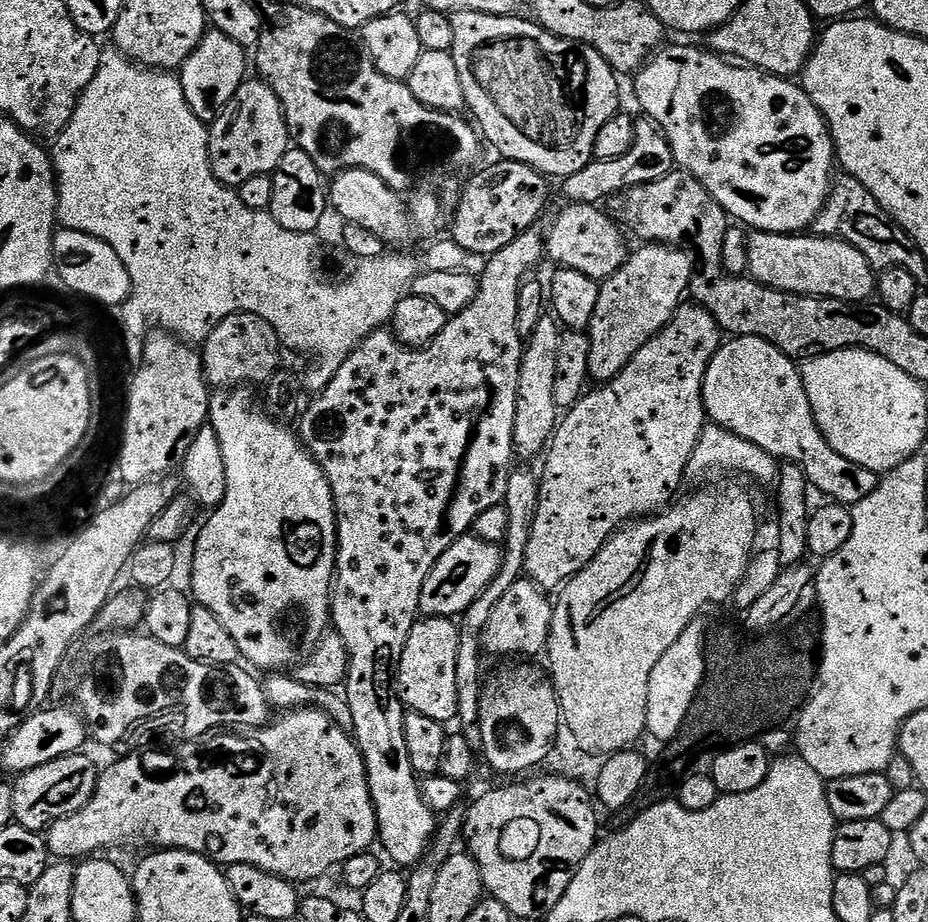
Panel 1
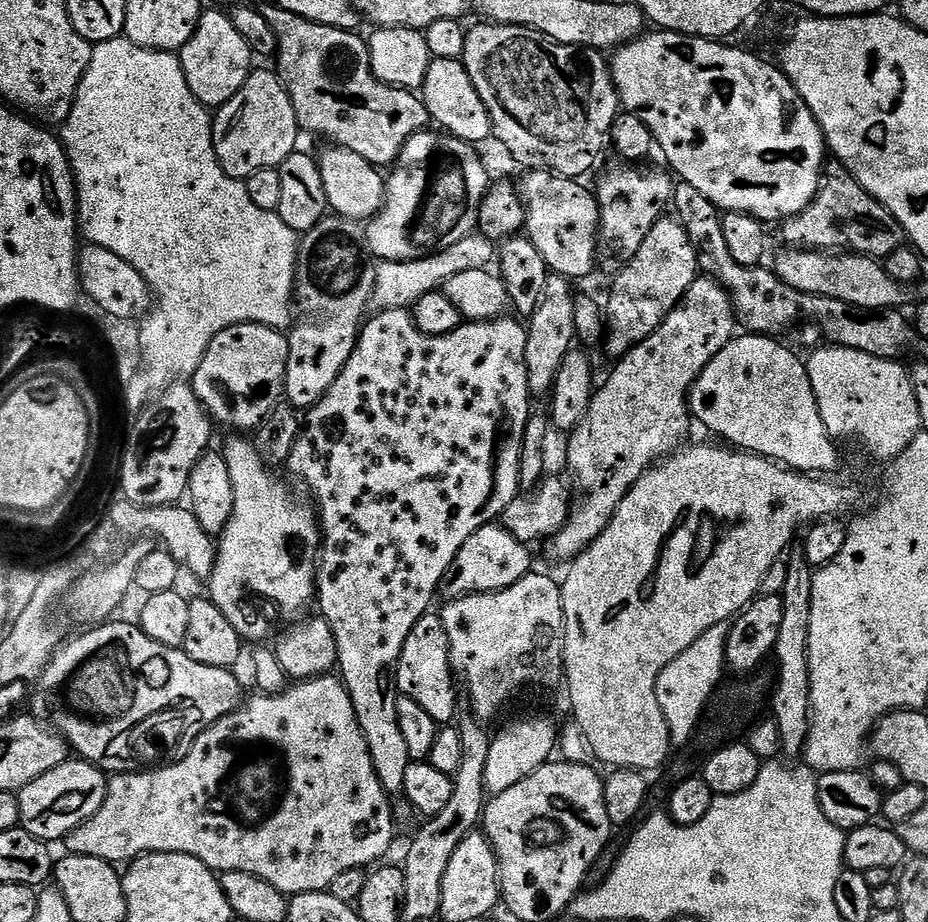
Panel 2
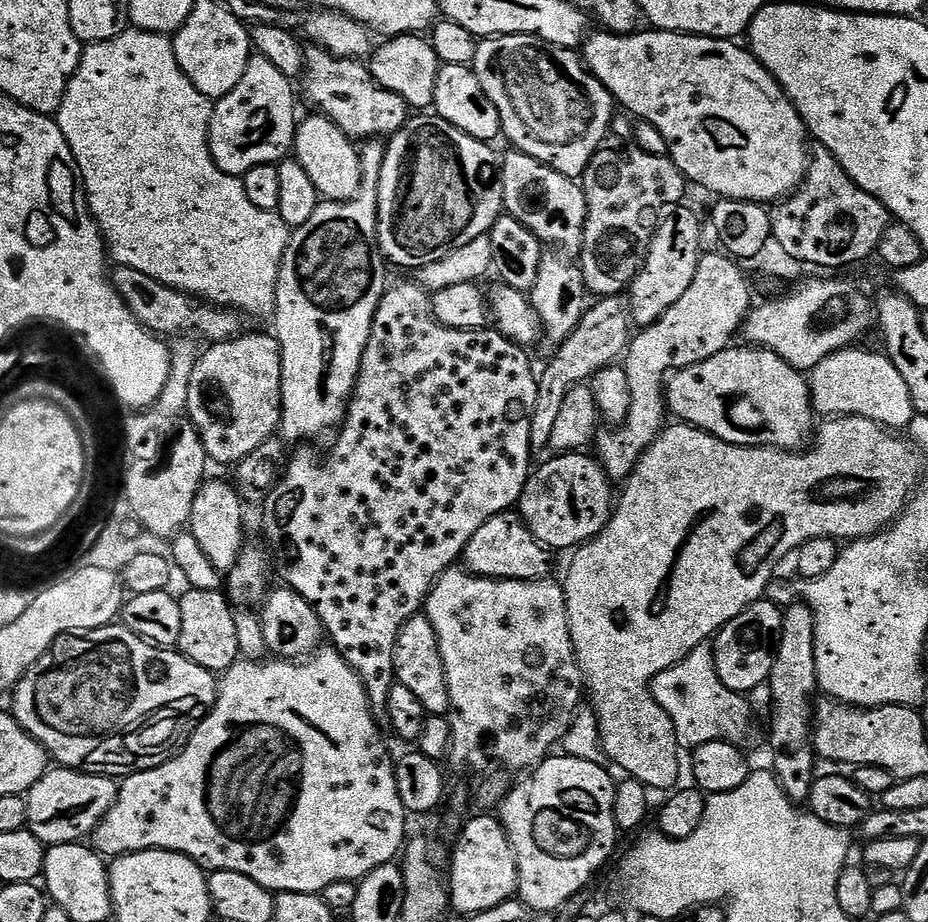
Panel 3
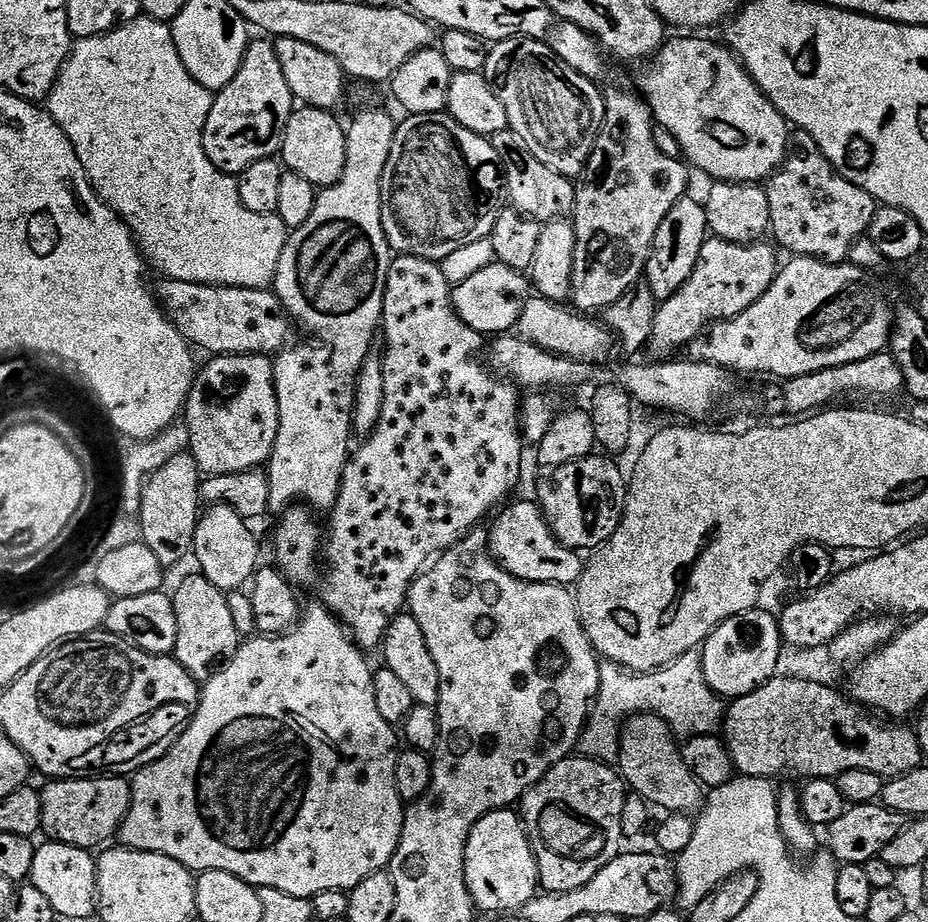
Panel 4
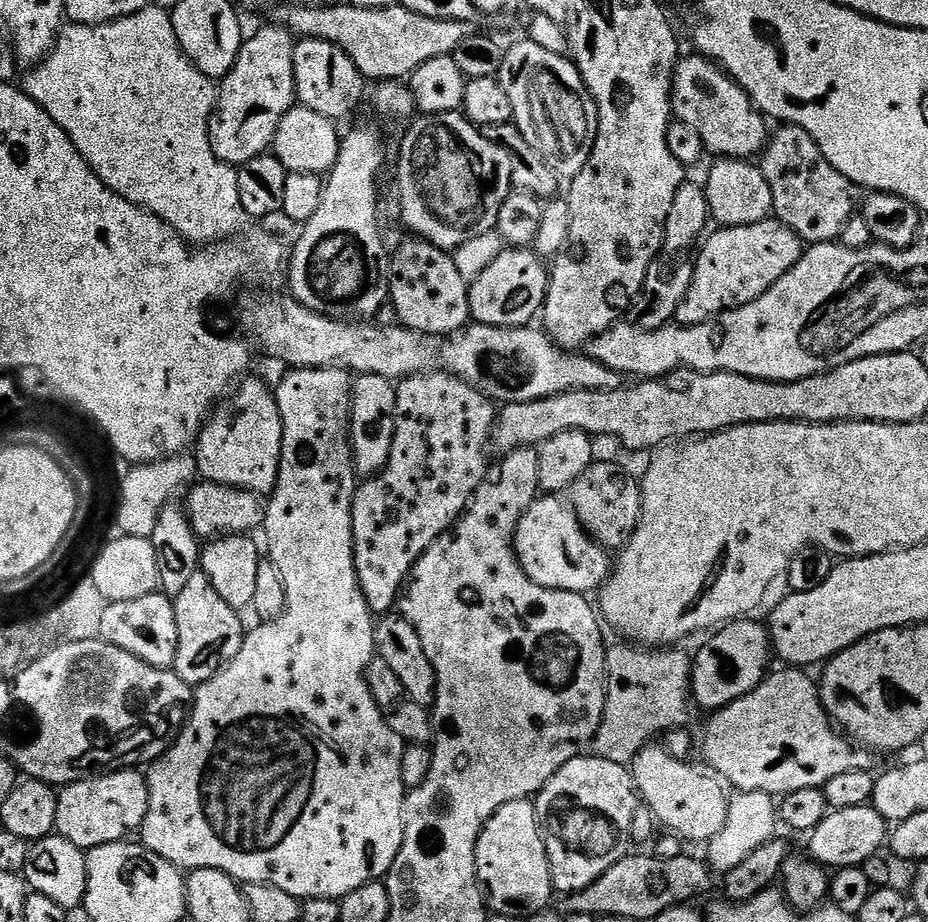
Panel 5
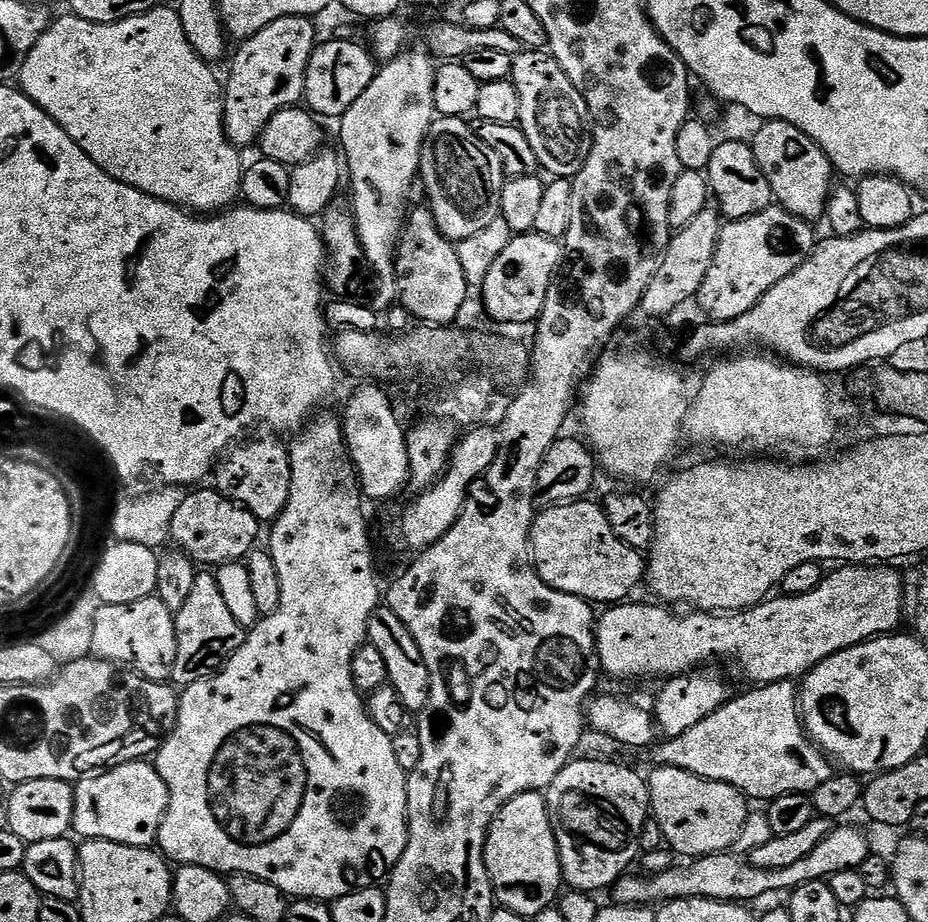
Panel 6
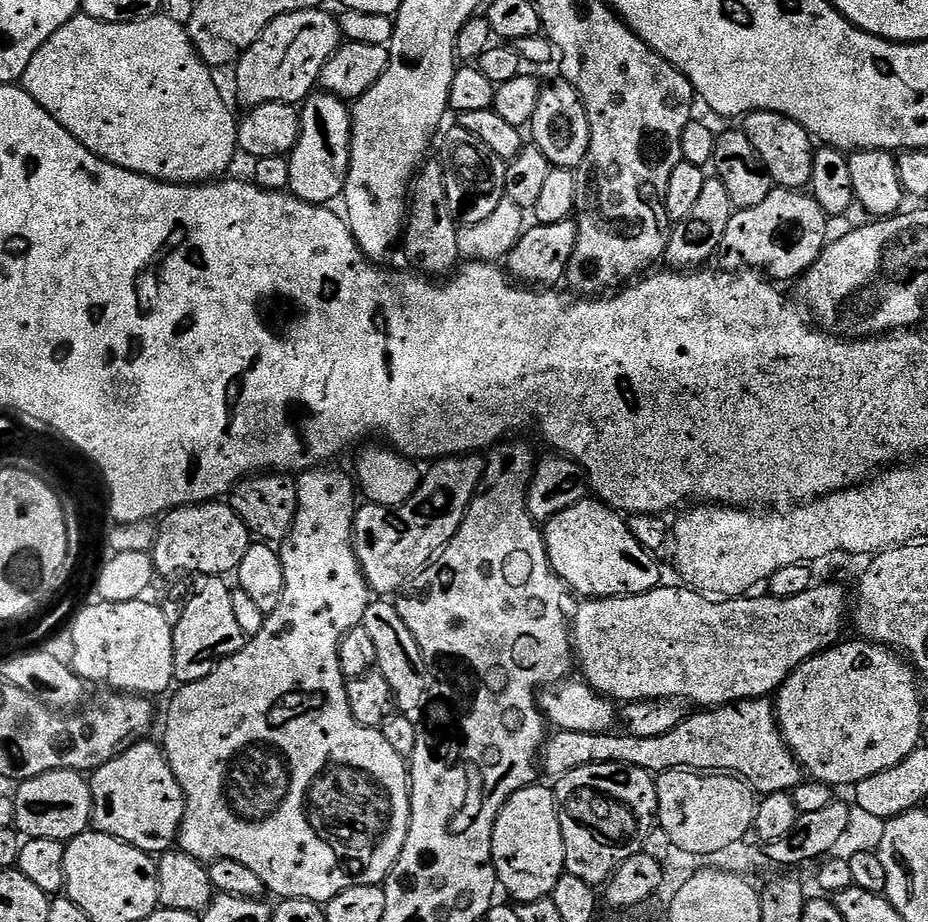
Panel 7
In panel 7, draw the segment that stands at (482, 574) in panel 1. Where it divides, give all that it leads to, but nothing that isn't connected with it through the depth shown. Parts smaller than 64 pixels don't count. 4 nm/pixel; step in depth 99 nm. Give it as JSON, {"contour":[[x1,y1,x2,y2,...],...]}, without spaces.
{"contour":[[585,498,554,514,543,525,544,545,556,577,580,598,637,596,661,587,661,561,634,536,628,520,599,498]]}

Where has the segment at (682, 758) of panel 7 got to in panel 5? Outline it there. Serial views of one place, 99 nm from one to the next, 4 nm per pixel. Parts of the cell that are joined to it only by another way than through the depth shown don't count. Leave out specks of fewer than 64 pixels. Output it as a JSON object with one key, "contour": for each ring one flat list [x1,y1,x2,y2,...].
{"contour":[[784,666,781,669,781,672,769,671,753,692,724,708,717,708,708,716,708,725,704,728,704,760,709,764,707,767,721,781,729,785,732,783,740,792,764,792,773,798,789,796,794,790,823,788,830,778,846,774,846,770,872,772,877,757,837,731,824,709,817,681,811,680,804,673,807,671,799,667]]}

